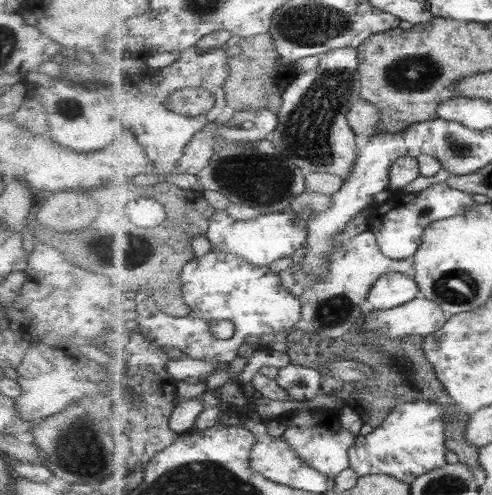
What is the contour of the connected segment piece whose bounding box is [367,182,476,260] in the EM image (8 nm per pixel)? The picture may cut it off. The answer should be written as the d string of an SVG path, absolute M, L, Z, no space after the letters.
M446 182L430 185L419 192L405 194L402 191L394 191L386 203L378 204L373 211L369 212L367 215L367 230L374 232L375 240L378 241L379 248L388 257L391 257L393 260L407 260L417 254L419 246L422 244L423 232L426 232L427 227L439 220L449 219L459 215L463 216L469 210L473 210L475 204L471 193L463 192L463 190L457 188L451 188Z

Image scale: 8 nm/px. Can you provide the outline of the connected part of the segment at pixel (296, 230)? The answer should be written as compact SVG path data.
M217 210L211 217L206 237L210 241L210 251L235 253L245 261L259 266L269 266L279 258L289 258L308 242L308 221L295 212L274 212L261 214L253 220L235 220L227 211Z

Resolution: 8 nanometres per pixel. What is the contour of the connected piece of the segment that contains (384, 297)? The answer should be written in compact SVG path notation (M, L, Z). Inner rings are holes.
M387 272L371 288L366 306L373 310L389 310L415 300L419 294L421 290L413 277L402 272Z

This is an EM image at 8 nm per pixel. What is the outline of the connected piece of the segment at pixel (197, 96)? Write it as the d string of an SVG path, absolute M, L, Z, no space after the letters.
M201 85L183 87L171 93L164 104L173 113L182 113L185 117L197 117L215 108L215 98L209 89Z

